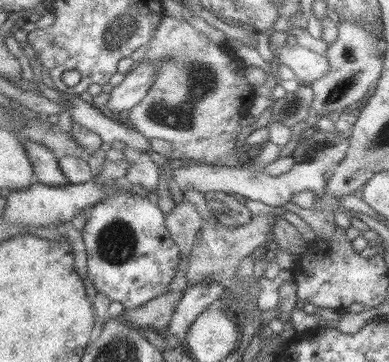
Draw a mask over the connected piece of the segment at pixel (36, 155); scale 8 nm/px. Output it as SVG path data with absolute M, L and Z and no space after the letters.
M24 139L23 143L26 146L26 152L28 152L28 158L34 166L34 184L57 187L69 185L68 179L60 169L58 156L53 151L40 145L40 143L32 143L28 139Z

